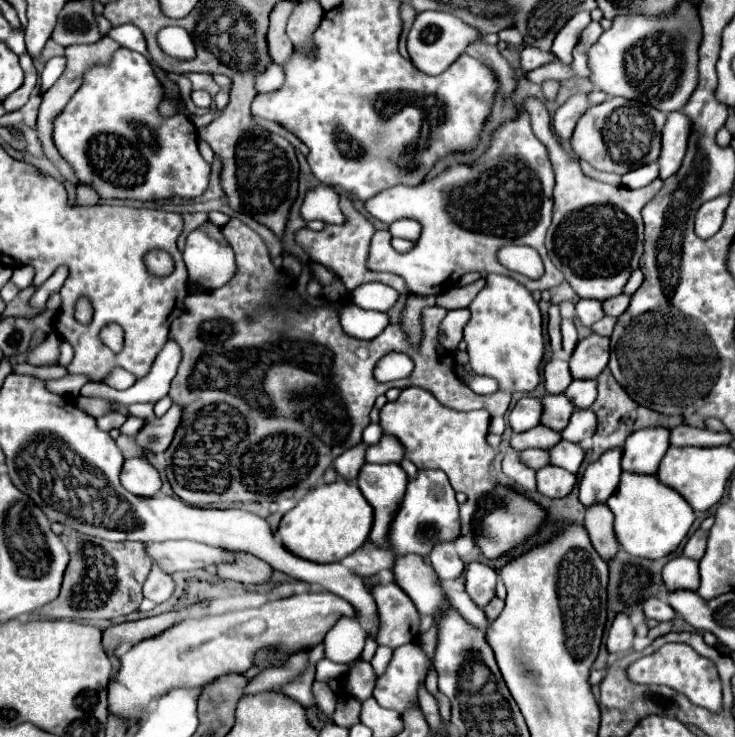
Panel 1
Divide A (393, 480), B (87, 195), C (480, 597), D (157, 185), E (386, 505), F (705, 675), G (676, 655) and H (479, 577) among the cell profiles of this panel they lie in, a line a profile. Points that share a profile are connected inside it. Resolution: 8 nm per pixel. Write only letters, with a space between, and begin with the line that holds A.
A E
B
C H
D
F G

